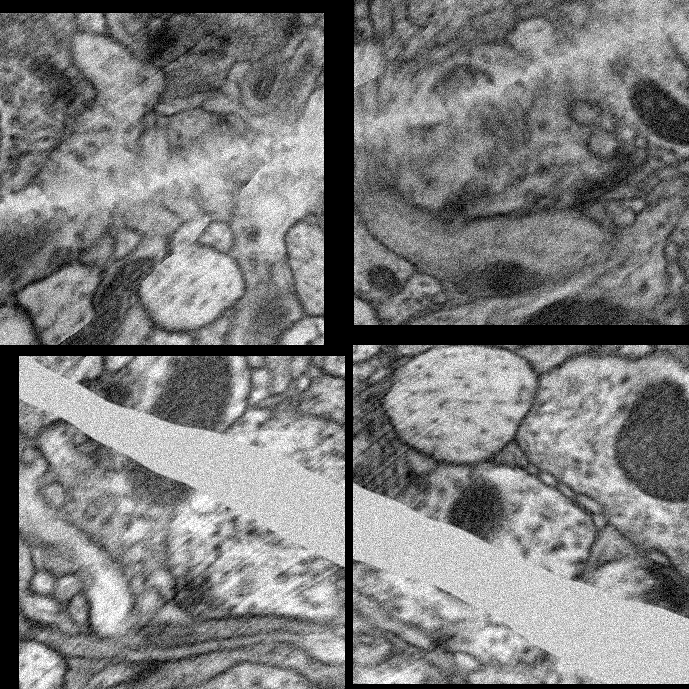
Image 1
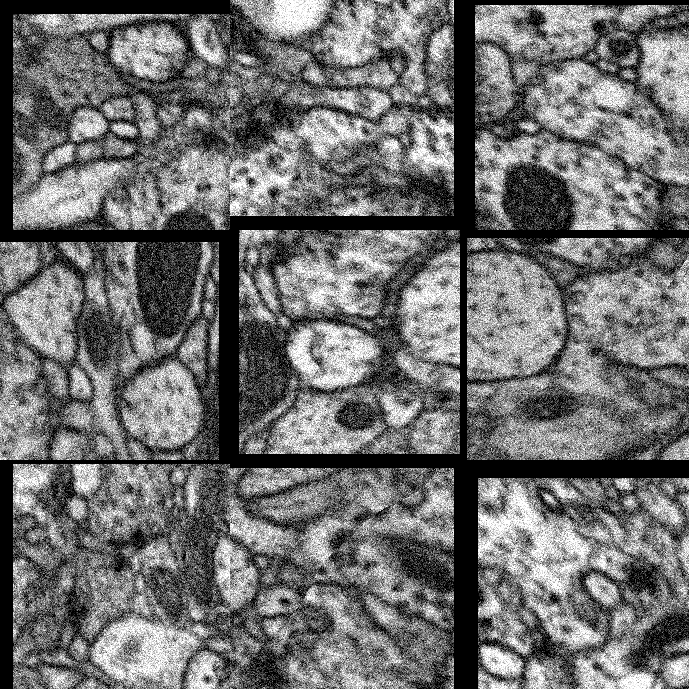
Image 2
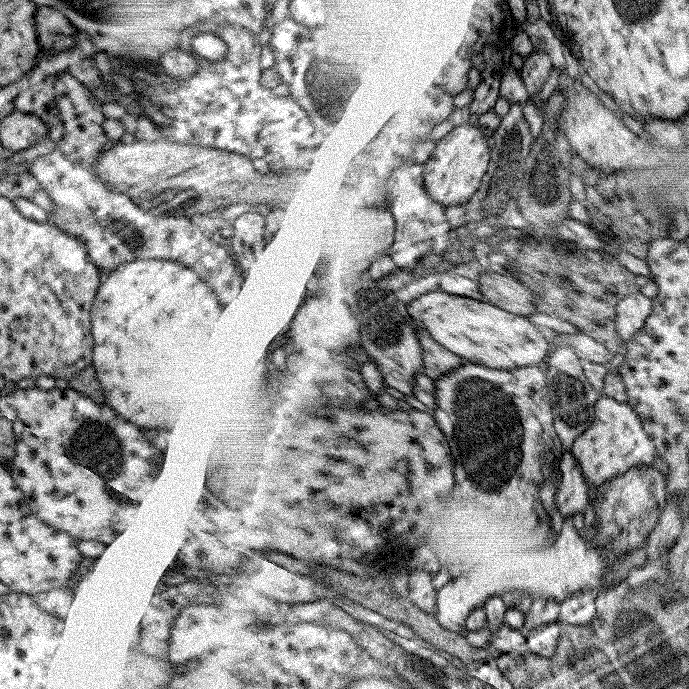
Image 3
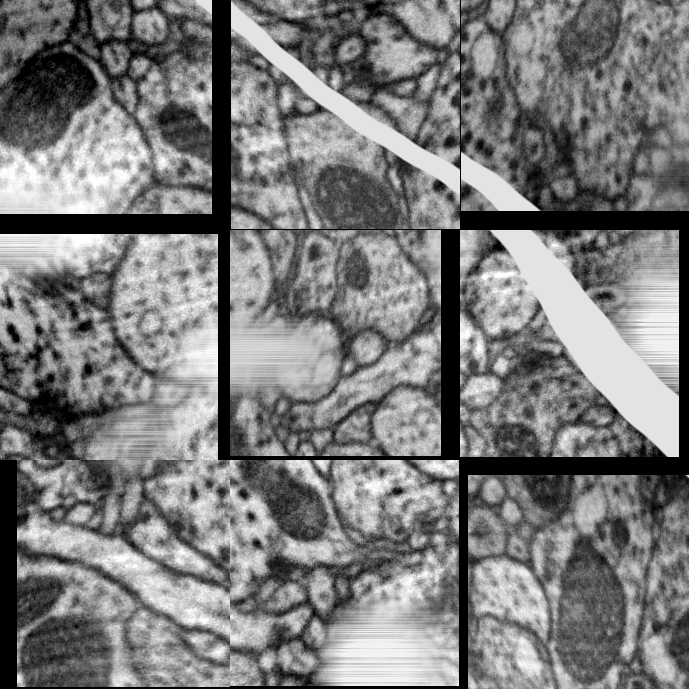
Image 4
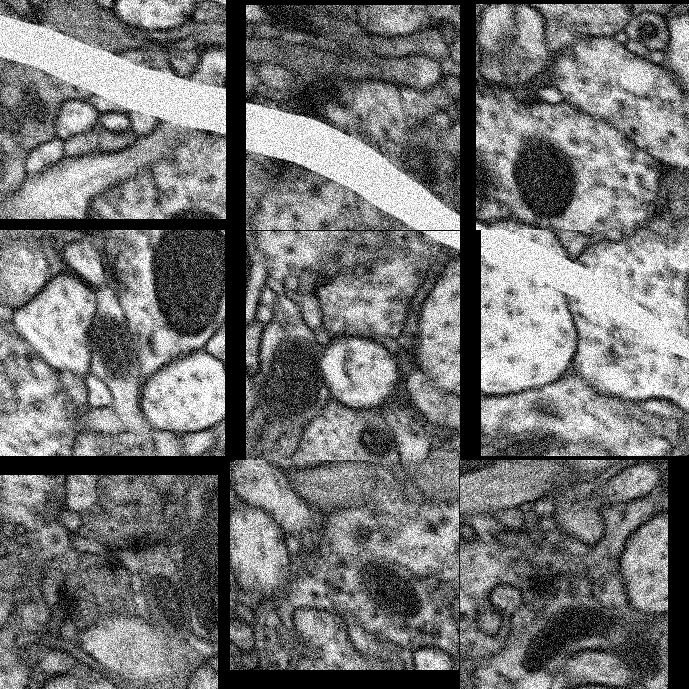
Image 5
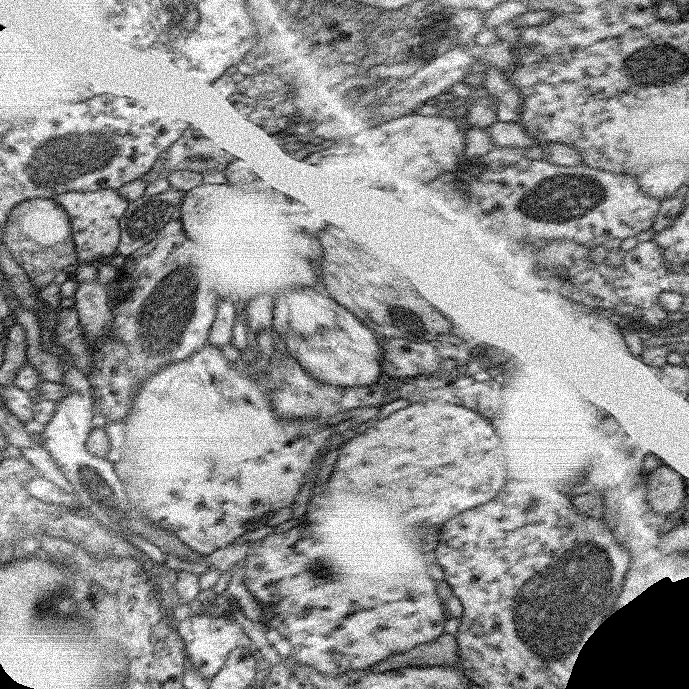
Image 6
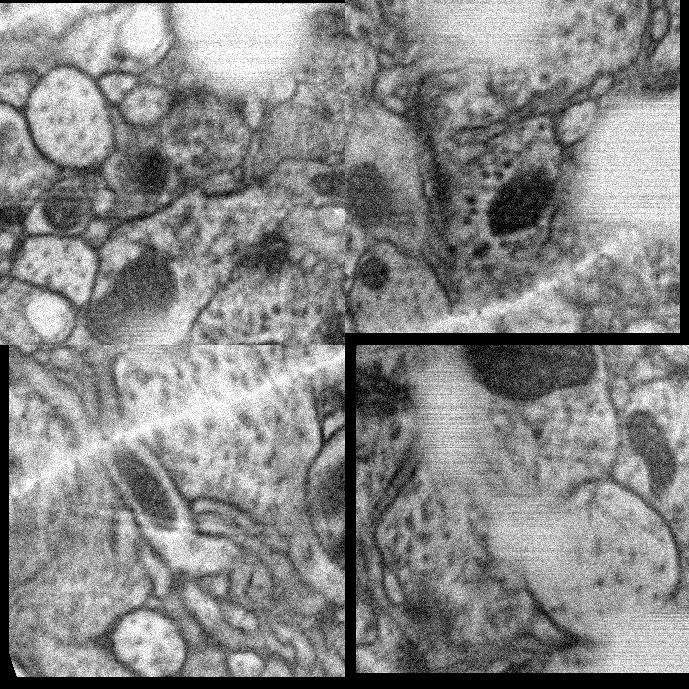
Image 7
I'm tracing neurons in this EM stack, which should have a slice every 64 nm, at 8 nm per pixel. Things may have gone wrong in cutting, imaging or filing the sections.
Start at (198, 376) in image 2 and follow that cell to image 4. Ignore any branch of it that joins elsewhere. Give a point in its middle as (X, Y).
(355, 426)

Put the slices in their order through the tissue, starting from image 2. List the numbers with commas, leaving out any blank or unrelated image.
2, 5, 3, 1, 6, 7, 4

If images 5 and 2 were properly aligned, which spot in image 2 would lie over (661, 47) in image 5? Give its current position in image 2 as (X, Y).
(633, 64)

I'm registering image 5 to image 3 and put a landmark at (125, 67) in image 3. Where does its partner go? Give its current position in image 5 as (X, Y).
(544, 572)

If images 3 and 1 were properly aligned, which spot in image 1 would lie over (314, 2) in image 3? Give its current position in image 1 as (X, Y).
(529, 26)

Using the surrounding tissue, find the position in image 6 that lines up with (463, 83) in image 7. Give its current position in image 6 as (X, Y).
(666, 293)

